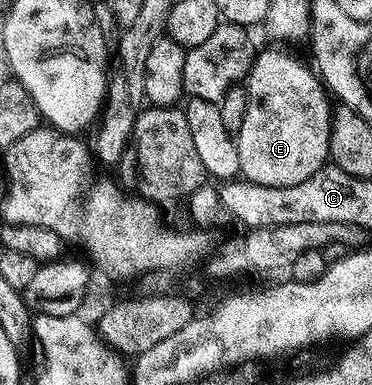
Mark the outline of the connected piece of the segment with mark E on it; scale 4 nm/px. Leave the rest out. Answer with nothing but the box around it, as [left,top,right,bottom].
[234,47,334,186]

